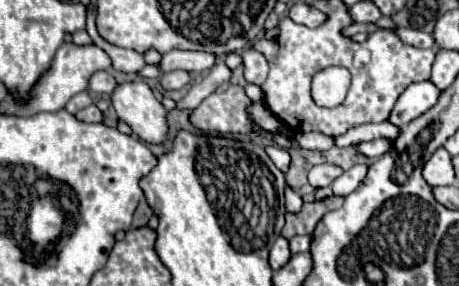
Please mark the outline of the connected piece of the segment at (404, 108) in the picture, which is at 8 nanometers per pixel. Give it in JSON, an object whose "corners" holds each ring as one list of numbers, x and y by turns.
{"corners":[[431,81,411,83,411,87,407,87,401,93,401,97,397,99,389,121,403,129,409,121,413,121,419,115,423,115,425,111,429,111,437,103,439,95,441,95,441,91]]}

